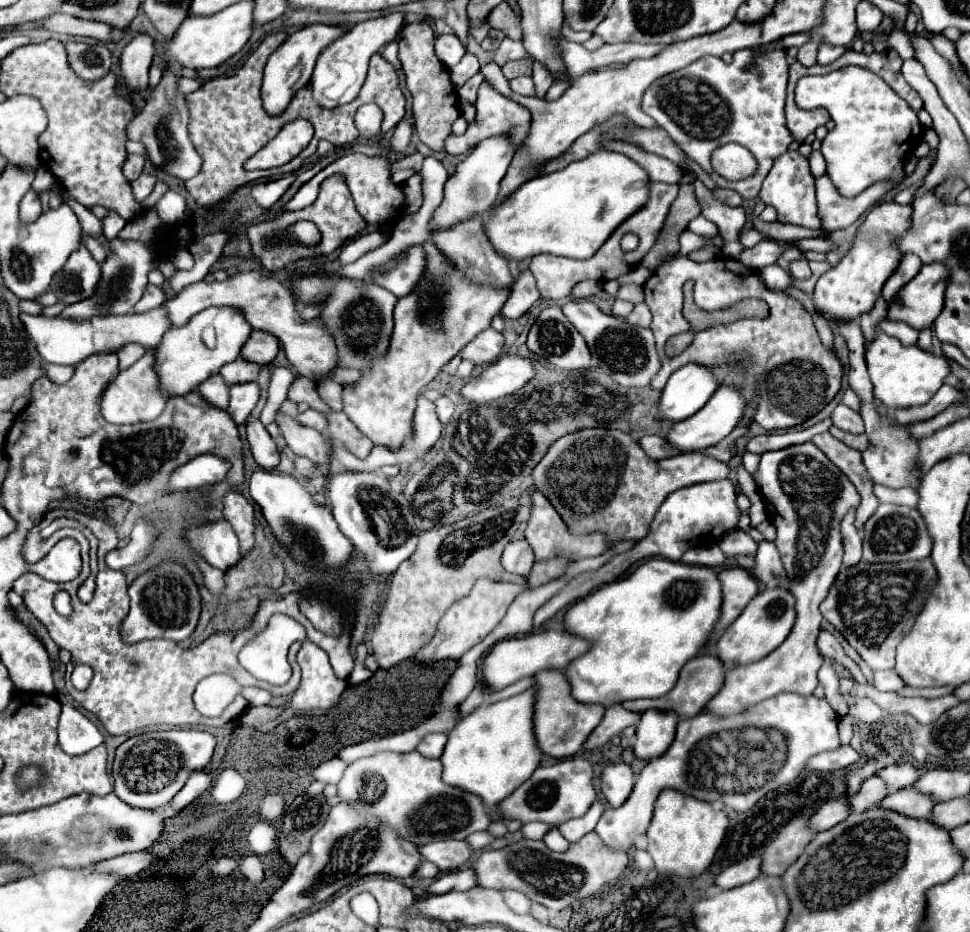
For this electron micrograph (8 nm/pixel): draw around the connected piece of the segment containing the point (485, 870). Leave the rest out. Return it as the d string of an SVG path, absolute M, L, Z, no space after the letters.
M595 831L587 833L581 841L573 843L565 853L553 853L543 841L521 839L509 847L497 851L483 851L473 869L479 887L487 889L515 889L525 893L531 901L545 905L547 909L561 911L575 899L597 893L605 883L617 879L627 867L627 853L607 847Z

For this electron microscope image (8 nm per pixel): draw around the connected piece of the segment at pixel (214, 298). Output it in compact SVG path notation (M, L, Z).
M247 271L247 273L237 273L237 275L229 277L227 281L213 281L213 283L197 281L197 283L187 285L179 295L165 299L165 303L163 303L163 309L167 311L173 327L185 325L185 321L189 321L189 317L193 317L195 313L199 313L207 307L239 309L253 329L267 331L267 333L275 335L277 339L281 339L289 363L303 377L319 381L331 369L335 369L339 363L335 339L329 333L329 329L325 327L325 323L319 317L309 319L309 321L301 319L297 309L293 307L293 299L291 299L289 289L285 289L275 277L263 277L257 271Z

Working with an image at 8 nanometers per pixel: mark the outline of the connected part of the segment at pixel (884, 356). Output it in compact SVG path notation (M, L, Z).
M881 333L875 337L873 343L869 343L865 361L873 383L873 395L887 409L911 409L925 405L941 387L943 377L949 373L949 365L943 357L935 357L929 351L921 351L917 345L903 347L899 339Z

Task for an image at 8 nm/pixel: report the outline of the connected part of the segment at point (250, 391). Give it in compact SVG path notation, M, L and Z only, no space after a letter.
M251 381L245 385L233 385L229 393L231 393L231 397L229 397L227 413L233 417L233 421L237 425L245 425L247 417L251 415L251 411L255 409L255 405L259 401L261 389L255 381Z

